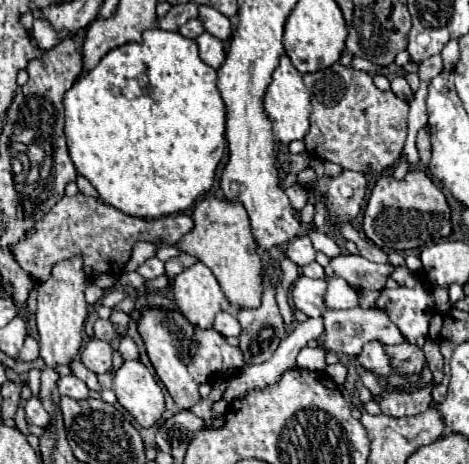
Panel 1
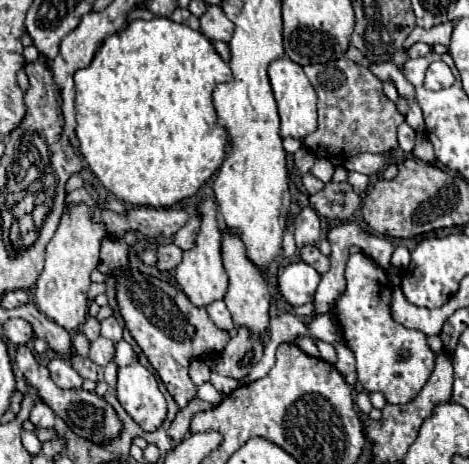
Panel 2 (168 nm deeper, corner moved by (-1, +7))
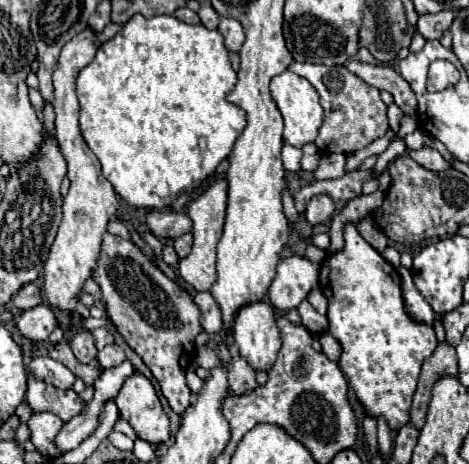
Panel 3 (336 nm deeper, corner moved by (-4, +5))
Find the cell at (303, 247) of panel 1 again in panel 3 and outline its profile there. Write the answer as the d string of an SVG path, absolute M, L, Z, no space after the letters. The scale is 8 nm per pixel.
M319 194L319 196L313 196L309 200L305 216L315 226L315 224L321 224L321 222L329 222L333 218L333 212L335 212L333 198L327 196L327 194Z

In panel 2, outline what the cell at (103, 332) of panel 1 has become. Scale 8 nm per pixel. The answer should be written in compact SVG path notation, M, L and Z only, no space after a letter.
M86 318L86 322L84 322L84 326L82 326L82 332L86 334L86 338L92 342L92 340L96 340L98 336L100 336L100 320L98 318Z

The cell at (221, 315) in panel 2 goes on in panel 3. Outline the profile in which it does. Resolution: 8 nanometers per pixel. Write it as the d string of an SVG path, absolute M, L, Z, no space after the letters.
M197 292L193 302L199 306L201 310L201 326L207 334L215 334L221 330L223 322L221 322L221 310L217 306L217 302L213 300L211 292Z

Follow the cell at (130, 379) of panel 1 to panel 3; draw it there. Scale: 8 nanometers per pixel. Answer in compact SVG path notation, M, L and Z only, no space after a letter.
M133 372L119 390L115 404L119 416L127 418L137 436L149 444L169 440L169 418L155 394L153 384L139 372Z

